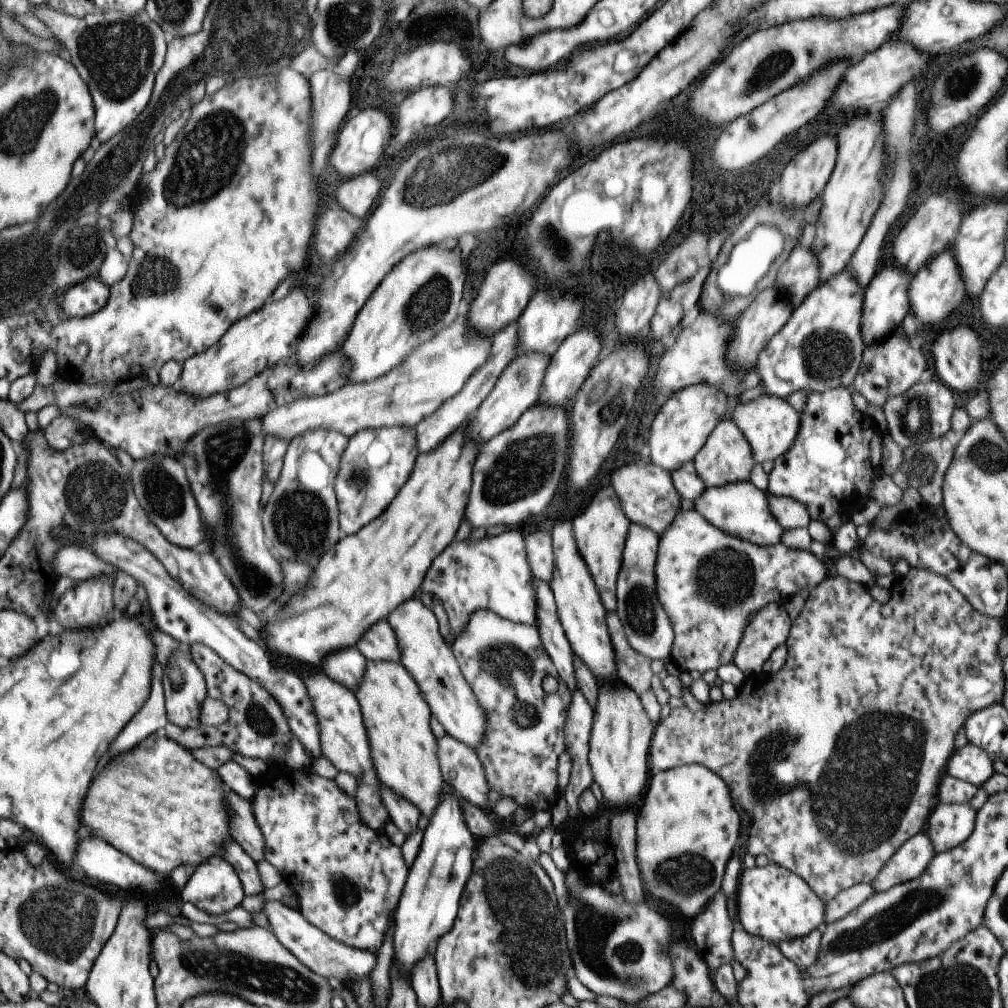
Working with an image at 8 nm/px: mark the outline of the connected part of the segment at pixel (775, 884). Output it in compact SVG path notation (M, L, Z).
M775 863L743 868L738 878L735 902L736 925L751 936L775 944L780 940L801 938L822 927L824 904L800 876Z

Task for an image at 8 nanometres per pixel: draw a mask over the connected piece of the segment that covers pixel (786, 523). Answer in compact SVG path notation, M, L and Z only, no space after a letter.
M765 490L767 506L772 517L782 530L805 527L810 521L810 516L803 504L789 497L772 495Z

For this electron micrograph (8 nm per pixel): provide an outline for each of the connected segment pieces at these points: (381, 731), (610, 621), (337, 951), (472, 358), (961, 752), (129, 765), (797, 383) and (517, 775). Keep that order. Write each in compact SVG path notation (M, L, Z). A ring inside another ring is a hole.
M366 660L361 680L352 690L352 693L360 706L370 759L376 772L376 778L397 794L409 799L419 809L421 815L429 818L439 804L437 795L443 786L444 780L436 759L436 738L429 729L431 713L417 685L399 662Z
M615 611L606 613L606 627L613 649L616 676L638 696L650 688L651 669L650 660L635 652L623 632L623 627Z
M278 900L262 902L261 912L271 931L281 946L284 946L301 964L327 980L338 980L340 984L354 983L365 975L373 974L376 954L370 950L361 950L345 946L336 939L329 938L311 923L308 923L299 911L286 907Z
M469 304L461 308L461 316L457 316L451 324L437 329L429 340L419 343L396 367L382 374L375 380L361 381L358 383L345 383L338 391L320 397L302 398L294 400L279 408L274 408L261 421L262 435L278 436L288 442L311 429L325 429L337 431L348 439L357 431L363 429L378 429L381 427L410 427L426 416L432 415L446 400L455 396L465 381L477 370L487 359L493 336L480 333L466 323L463 318L469 310Z
M967 743L953 750L945 763L944 774L980 787L994 773L986 752Z
M150 734L131 752L111 760L103 770L97 772L82 798L80 824L89 829L91 836L104 840L133 862L164 876L180 864L190 864L195 868L211 855L220 856L222 842L231 839L223 791L215 770L201 765L187 749L166 736Z
M847 267L827 280L819 282L792 310L789 320L768 340L757 354L757 374L765 393L786 399L795 390L823 392L825 388L849 387L857 374L866 346L860 336L862 323L862 298L864 291L852 277Z
M479 609L468 616L465 626L457 636L453 636L449 647L486 719L486 731L475 751L488 788L498 792L501 797L513 800L520 810L531 813L537 810L551 811L561 797L556 759L565 752L564 720L570 690L557 678L557 671L541 644L538 630L533 625L511 622L490 610ZM544 676L552 676L558 682L554 694L541 689Z

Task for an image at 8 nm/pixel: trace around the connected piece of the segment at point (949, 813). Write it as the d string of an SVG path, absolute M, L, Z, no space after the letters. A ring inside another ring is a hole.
M936 802L923 829L935 852L945 852L959 846L973 830L975 813L968 804Z

